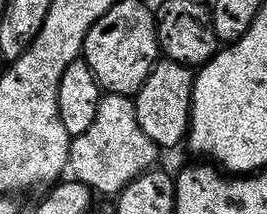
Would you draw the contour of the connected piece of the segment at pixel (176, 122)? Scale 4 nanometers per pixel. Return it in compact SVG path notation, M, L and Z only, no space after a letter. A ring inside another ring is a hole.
M168 59L158 60L132 98L135 119L139 119L143 135L147 135L147 139L151 139L162 150L173 149L180 141L182 144L186 140L189 132L189 112L193 106L194 76L194 70L190 66Z

